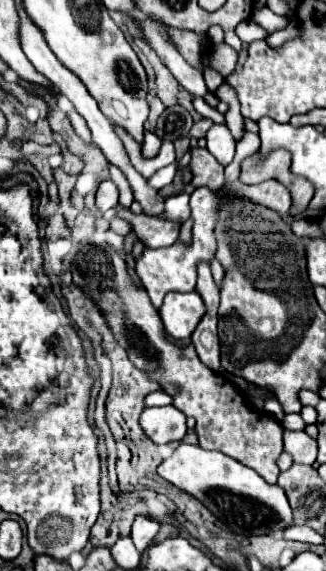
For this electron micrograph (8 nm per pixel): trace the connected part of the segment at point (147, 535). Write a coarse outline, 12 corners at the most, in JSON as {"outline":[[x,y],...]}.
{"outline":[[137,516],[131,538],[139,552],[153,544],[157,520]]}

